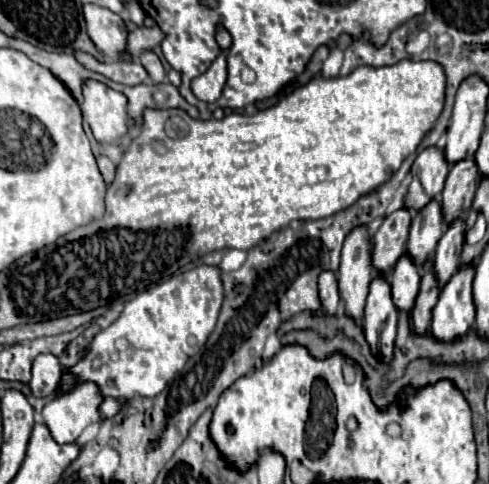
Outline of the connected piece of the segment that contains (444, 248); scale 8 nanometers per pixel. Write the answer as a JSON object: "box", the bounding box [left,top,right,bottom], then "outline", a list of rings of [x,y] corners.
{"box":[433,220,465,290],"outline":[[[457,220],[445,230],[433,256],[433,268],[435,278],[439,280],[439,290],[443,290],[443,284],[447,284],[447,280],[451,280],[451,276],[457,272],[463,242],[465,242],[465,222]]]}

